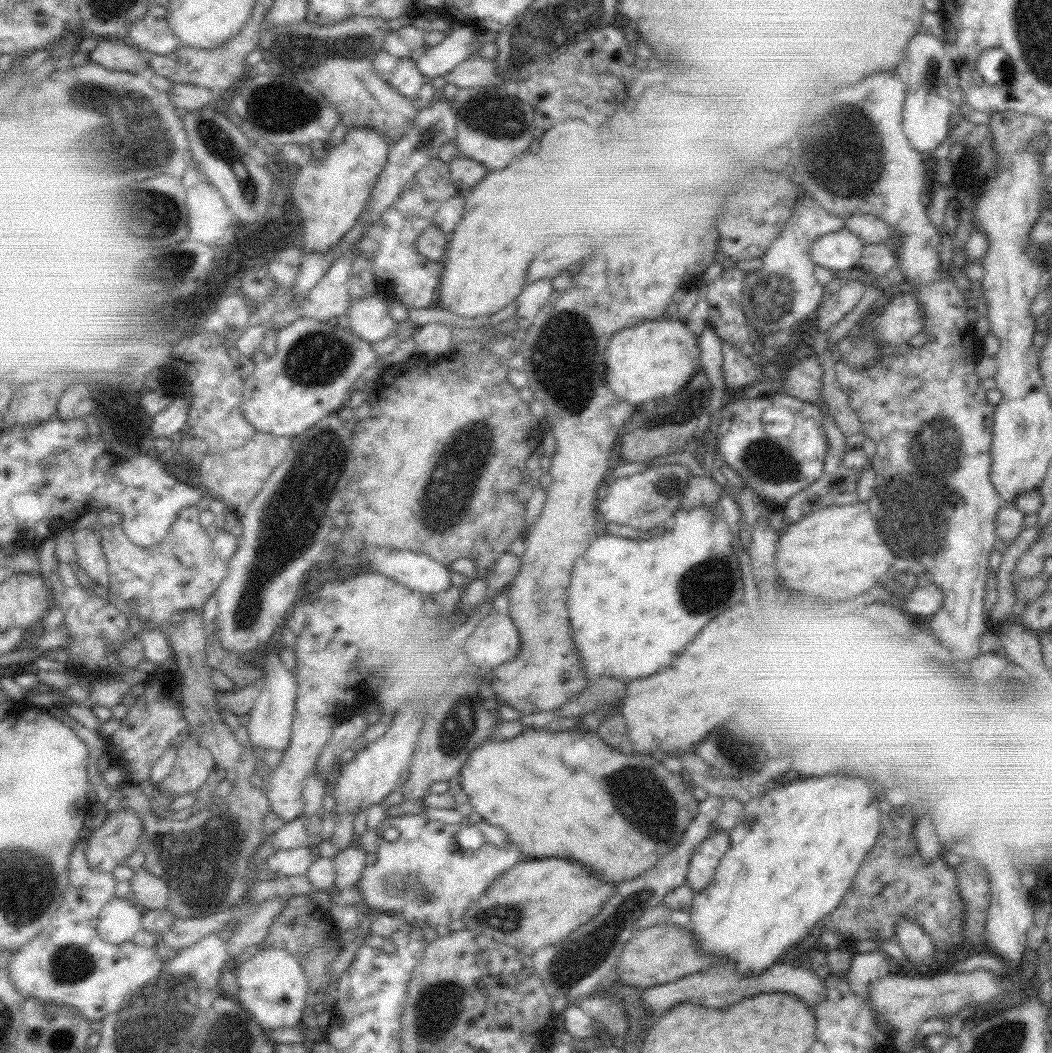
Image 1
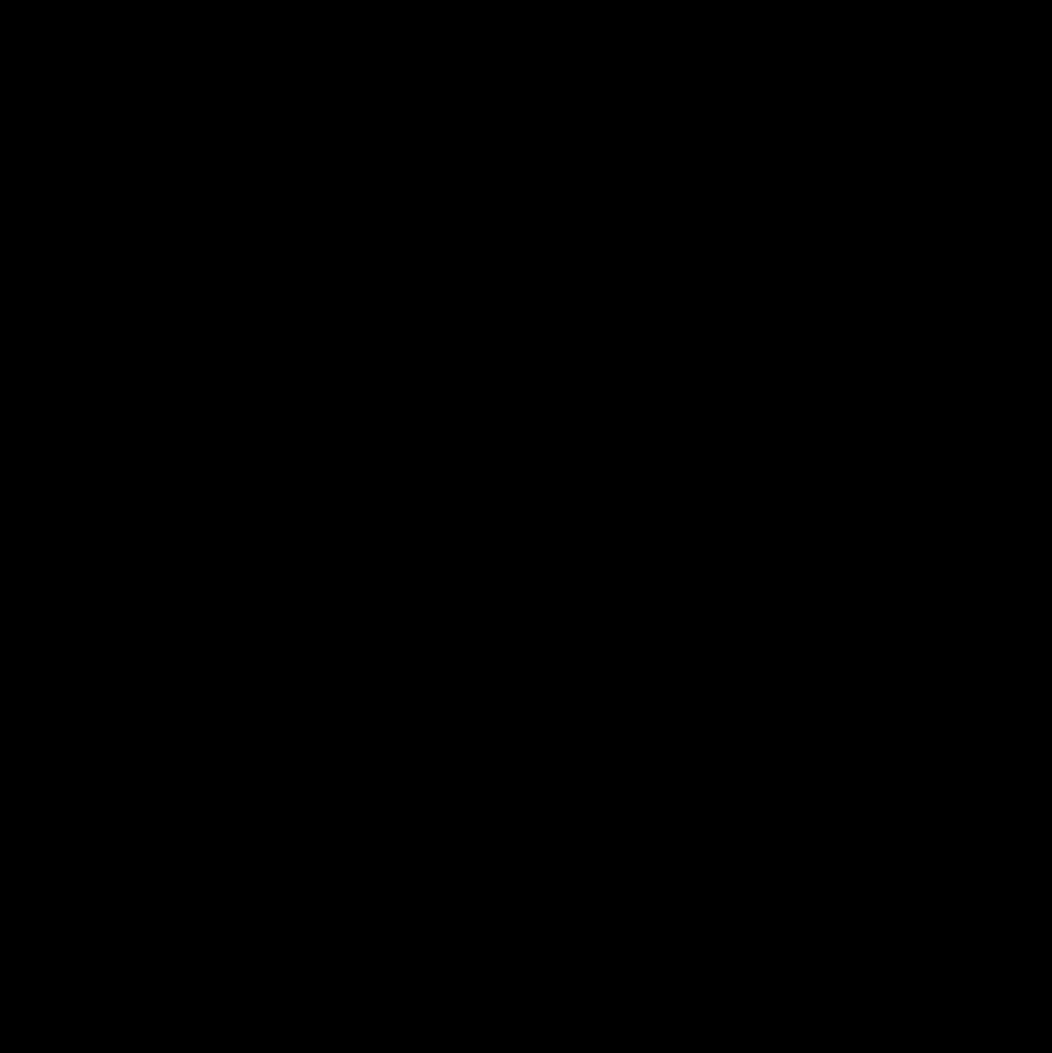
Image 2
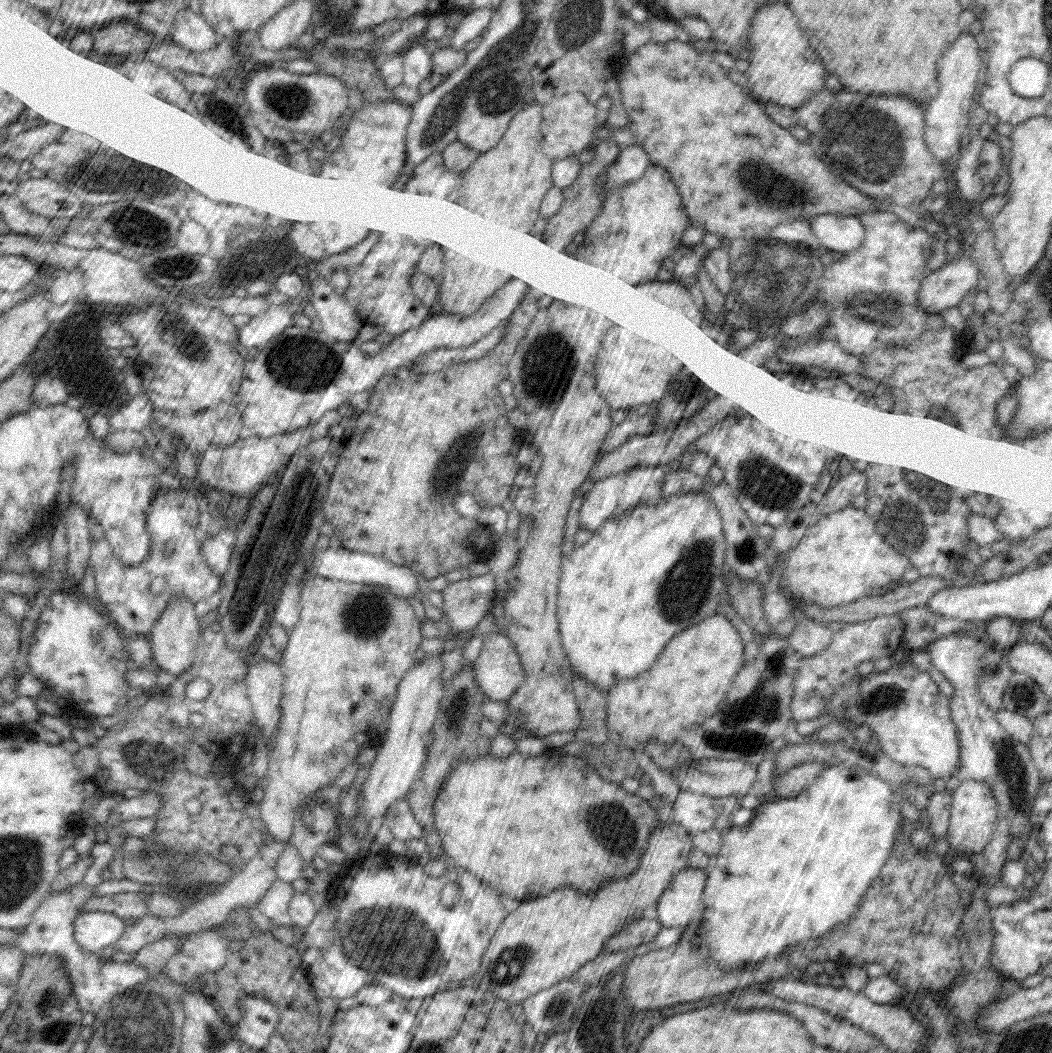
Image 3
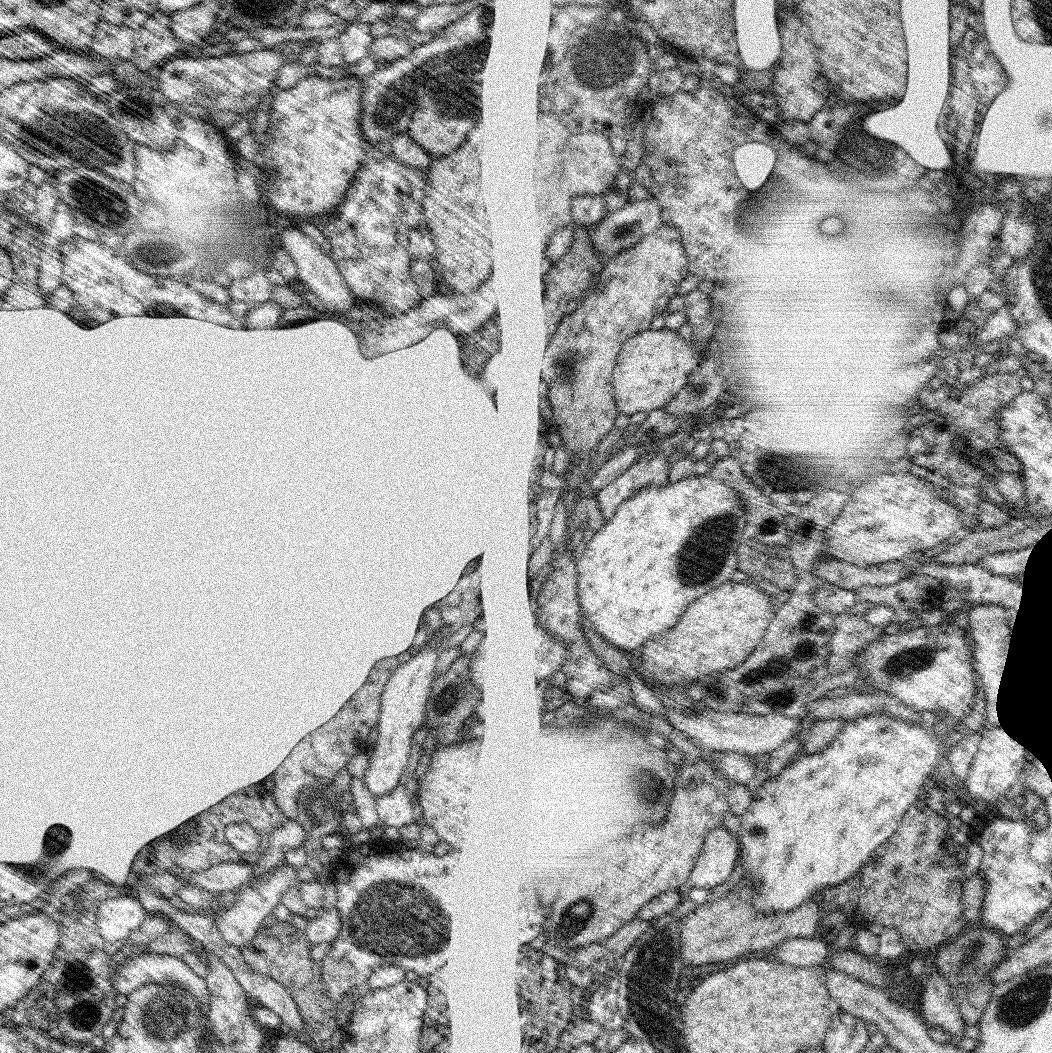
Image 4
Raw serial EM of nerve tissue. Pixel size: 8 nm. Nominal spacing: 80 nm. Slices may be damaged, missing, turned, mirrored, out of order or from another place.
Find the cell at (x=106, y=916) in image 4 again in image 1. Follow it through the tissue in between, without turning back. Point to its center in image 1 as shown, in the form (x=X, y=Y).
(x=119, y=921)

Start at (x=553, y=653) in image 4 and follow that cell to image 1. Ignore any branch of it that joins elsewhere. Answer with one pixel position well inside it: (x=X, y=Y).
(x=498, y=642)

